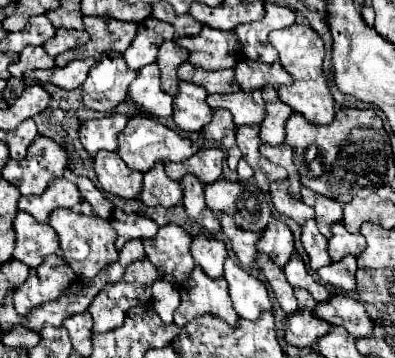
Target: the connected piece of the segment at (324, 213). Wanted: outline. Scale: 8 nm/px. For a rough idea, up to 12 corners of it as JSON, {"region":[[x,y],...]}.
{"region":[[308,188],[302,200],[314,208],[320,232],[330,238],[330,226],[342,220],[336,200]]}

